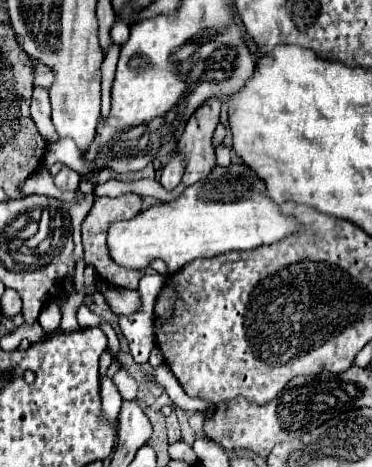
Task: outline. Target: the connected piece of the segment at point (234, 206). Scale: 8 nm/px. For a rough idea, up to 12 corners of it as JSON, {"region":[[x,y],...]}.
{"region":[[247,164],[109,226],[111,258],[177,274],[303,232]]}

